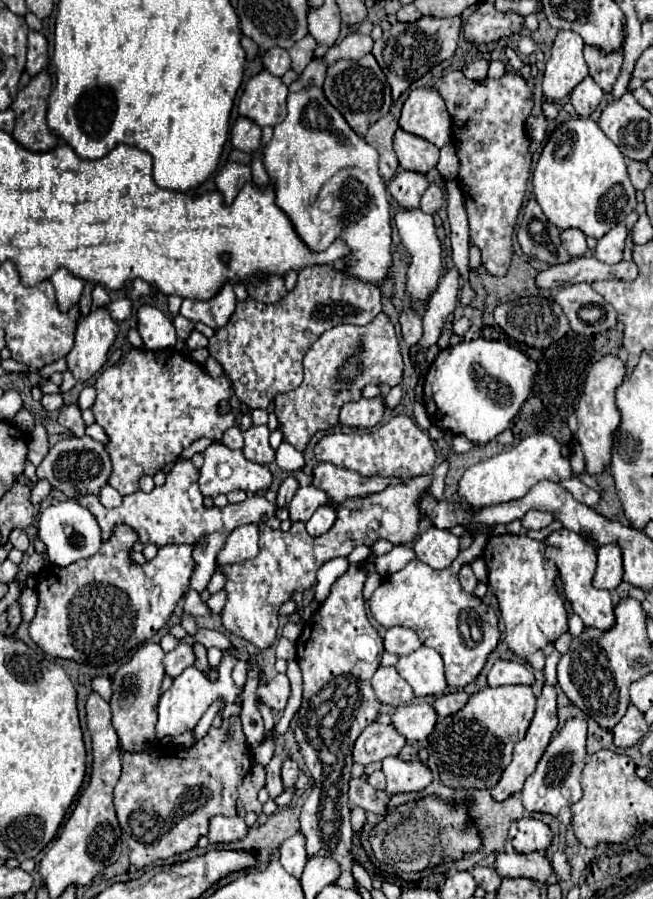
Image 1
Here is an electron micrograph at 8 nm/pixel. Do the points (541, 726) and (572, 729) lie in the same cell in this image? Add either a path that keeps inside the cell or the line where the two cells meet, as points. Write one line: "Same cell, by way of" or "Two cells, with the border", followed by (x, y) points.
Two cells, with the border (519, 795), (524, 788), (526, 779), (536, 770), (538, 761), (542, 758), (546, 747), (548, 747), (553, 734), (559, 726)

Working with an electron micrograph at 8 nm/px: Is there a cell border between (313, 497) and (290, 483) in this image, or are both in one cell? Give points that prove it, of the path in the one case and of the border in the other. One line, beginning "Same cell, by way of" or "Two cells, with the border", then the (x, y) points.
Two cells, with the border (287, 508), (287, 506), (290, 504), (290, 501), (292, 500), (292, 497), (294, 497), (296, 491), (298, 491), (300, 487)

